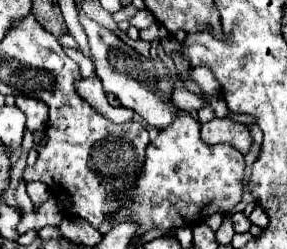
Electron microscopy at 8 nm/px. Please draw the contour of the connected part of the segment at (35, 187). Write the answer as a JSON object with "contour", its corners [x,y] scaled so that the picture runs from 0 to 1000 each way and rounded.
{"contour":[[[101,731],[94,779],[108,787],[115,819],[129,827],[129,819],[150,819],[171,795],[171,755],[164,755],[164,739],[143,739],[143,731]]]}

